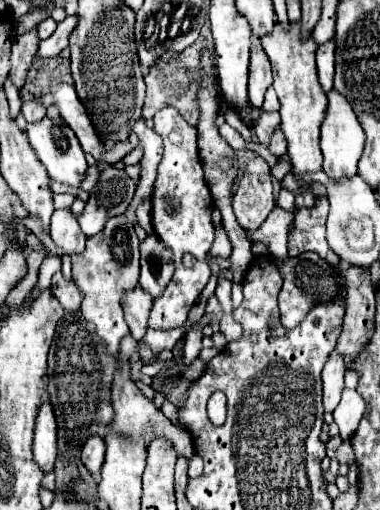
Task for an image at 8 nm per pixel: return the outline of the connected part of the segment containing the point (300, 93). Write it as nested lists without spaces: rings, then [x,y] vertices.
[[[298,23],[290,25],[288,31],[284,31],[280,25],[274,27],[274,33],[268,33],[262,37],[262,47],[272,63],[274,73],[274,89],[280,99],[280,117],[282,117],[282,133],[288,141],[288,157],[292,163],[292,173],[300,185],[302,193],[312,193],[318,197],[314,183],[308,183],[302,175],[304,173],[316,173],[322,171],[322,153],[320,153],[320,125],[326,115],[328,99],[322,93],[322,87],[316,77],[316,61],[314,51],[316,43],[300,41],[298,37]]]

